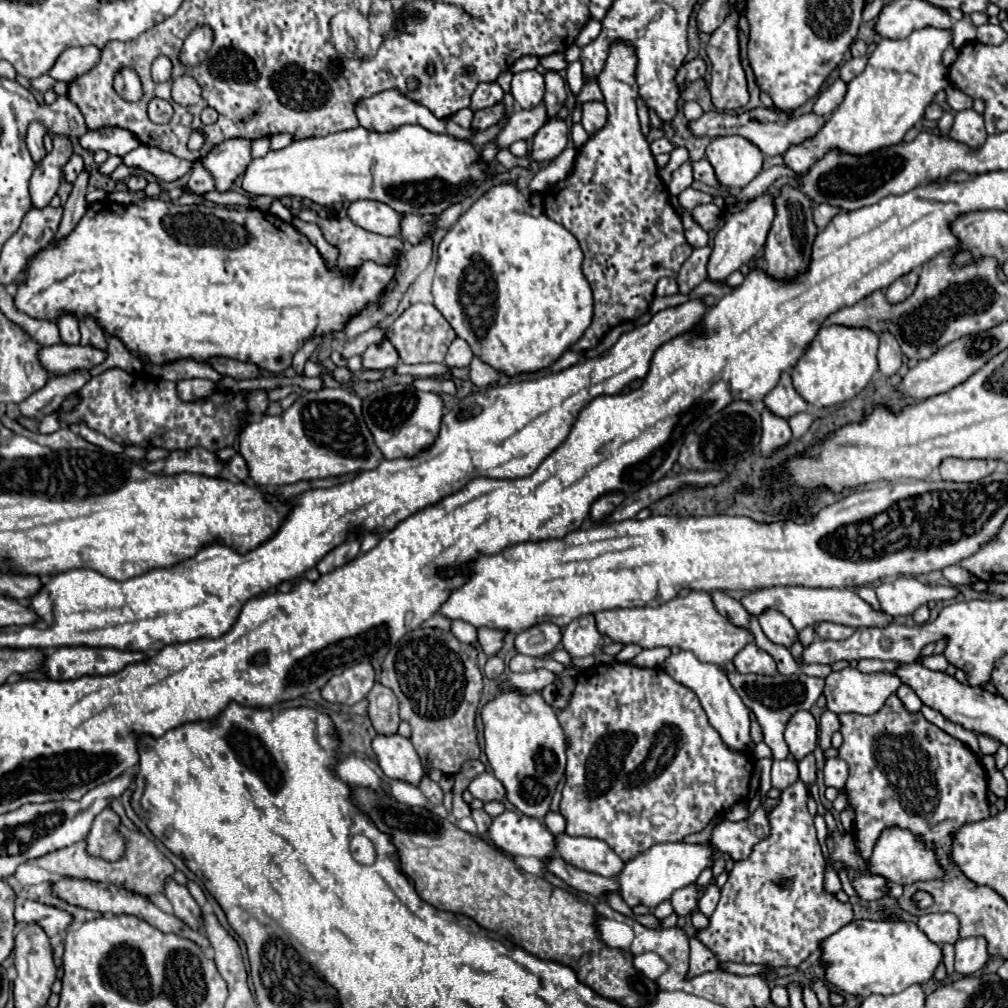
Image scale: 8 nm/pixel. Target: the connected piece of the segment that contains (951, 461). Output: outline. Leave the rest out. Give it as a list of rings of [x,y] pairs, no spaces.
[[[948,457],[948,459],[944,459],[944,463],[940,463],[940,475],[944,481],[956,481],[956,483],[980,481],[982,477],[994,473],[996,465],[998,465],[998,461],[992,461],[992,459],[964,461],[964,459]]]

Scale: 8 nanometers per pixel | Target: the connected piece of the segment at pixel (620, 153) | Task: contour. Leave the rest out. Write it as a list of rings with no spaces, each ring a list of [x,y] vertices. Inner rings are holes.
[[[612,43],[612,51],[608,53],[608,59],[606,59],[606,65],[604,65],[604,71],[598,75],[598,85],[600,85],[600,91],[604,95],[604,103],[608,107],[608,123],[596,133],[596,135],[590,135],[590,139],[586,141],[586,145],[582,145],[576,153],[576,163],[574,163],[574,169],[570,171],[572,175],[568,175],[566,179],[554,183],[552,187],[548,187],[544,191],[544,213],[560,223],[562,227],[566,227],[574,237],[578,237],[578,243],[584,251],[584,261],[582,261],[582,271],[594,291],[594,319],[592,319],[592,325],[586,329],[586,333],[582,335],[582,339],[578,343],[572,345],[574,351],[586,351],[590,347],[596,347],[598,341],[612,329],[616,327],[618,323],[624,323],[624,321],[634,321],[638,319],[642,313],[648,311],[648,305],[650,301],[654,299],[654,287],[658,283],[660,277],[676,277],[682,263],[690,257],[692,253],[692,247],[686,243],[684,239],[684,227],[682,227],[682,219],[678,217],[678,213],[674,211],[674,207],[670,205],[668,201],[668,189],[664,187],[662,179],[658,177],[658,167],[656,167],[656,161],[654,161],[654,155],[650,151],[650,143],[646,141],[646,137],[642,135],[640,131],[640,121],[638,121],[638,115],[636,115],[636,97],[638,97],[638,87],[636,87],[636,51],[632,51],[632,43]]]

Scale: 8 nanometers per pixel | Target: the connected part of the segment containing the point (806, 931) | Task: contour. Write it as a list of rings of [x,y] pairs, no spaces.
[[[802,781],[786,787],[780,795],[778,807],[770,811],[772,833],[768,839],[760,841],[752,855],[744,861],[734,863],[734,869],[728,875],[726,885],[722,887],[722,897],[716,911],[710,917],[710,925],[704,931],[698,931],[698,939],[714,953],[718,961],[736,961],[736,963],[766,963],[772,967],[798,967],[808,959],[820,943],[836,933],[840,927],[852,921],[852,905],[840,903],[834,895],[828,895],[822,887],[824,879],[824,857],[816,839],[814,819],[806,809],[808,789]]]

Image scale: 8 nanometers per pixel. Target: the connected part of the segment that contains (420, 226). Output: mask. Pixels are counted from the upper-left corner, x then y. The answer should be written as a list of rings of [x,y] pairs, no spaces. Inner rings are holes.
[[[404,215],[400,227],[402,227],[402,235],[404,235],[412,245],[416,245],[424,235],[428,235],[428,233],[434,231],[432,223],[428,223],[428,225],[422,223],[420,215]]]

